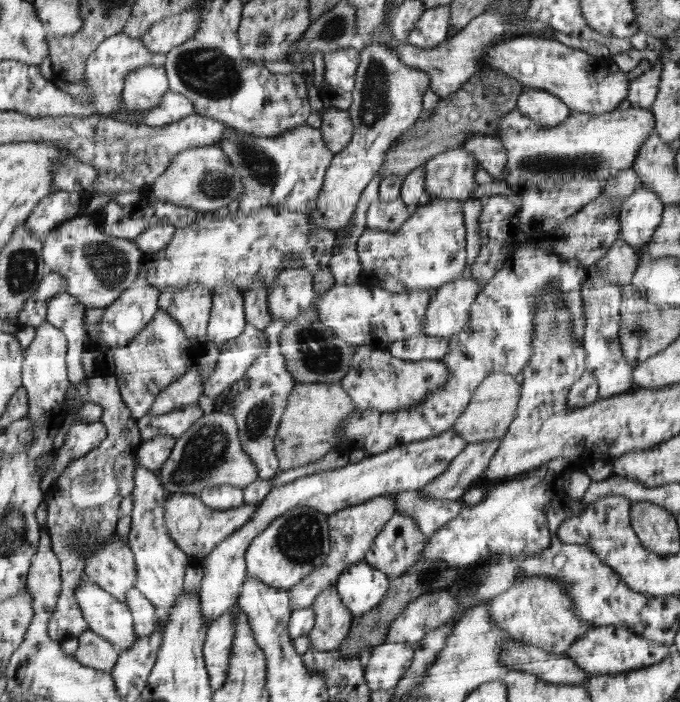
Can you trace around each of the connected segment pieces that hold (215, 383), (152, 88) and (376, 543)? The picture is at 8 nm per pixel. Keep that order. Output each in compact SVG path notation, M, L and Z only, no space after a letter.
M245 324L244 331L242 331L240 337L220 347L216 369L212 371L212 375L208 377L208 380L204 382L203 394L213 400L217 396L222 395L225 389L230 388L238 380L244 378L248 368L260 357L260 354L266 352L266 349L268 349L268 338L266 338L264 331L258 330L256 327L252 327L252 325Z
M145 64L136 70L131 70L125 78L121 92L129 115L114 115L113 119L134 125L135 120L131 119L133 114L141 114L148 109L154 109L168 90L169 79L164 66Z
M395 514L378 533L365 554L365 560L386 573L390 580L398 579L421 556L428 537L412 518Z

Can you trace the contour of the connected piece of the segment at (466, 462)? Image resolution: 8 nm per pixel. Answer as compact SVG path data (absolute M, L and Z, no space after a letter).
M502 439L466 446L460 455L445 466L442 473L420 488L421 492L438 500L457 501L474 485L476 478L483 476L500 442Z

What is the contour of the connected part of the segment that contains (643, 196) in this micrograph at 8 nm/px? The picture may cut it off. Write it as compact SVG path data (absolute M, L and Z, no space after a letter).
M640 183L638 188L621 204L620 238L638 252L653 238L654 231L662 222L663 214L664 204L660 196Z

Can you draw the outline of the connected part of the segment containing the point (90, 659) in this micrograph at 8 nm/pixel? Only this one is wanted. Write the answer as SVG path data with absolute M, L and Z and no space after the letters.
M89 629L78 639L80 640L79 648L75 659L82 665L110 673L119 657L118 649Z

